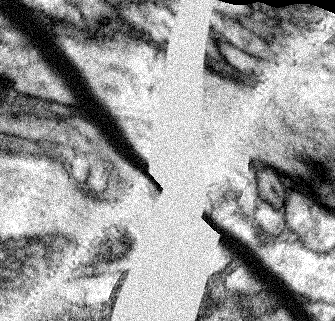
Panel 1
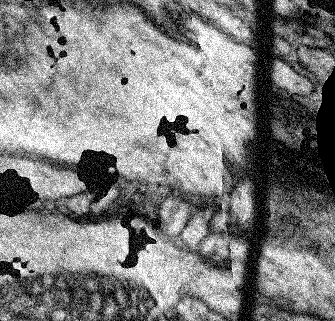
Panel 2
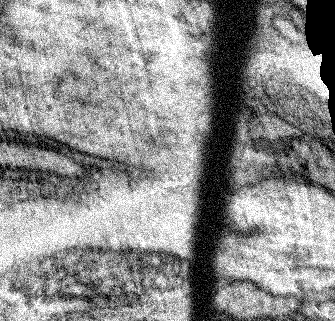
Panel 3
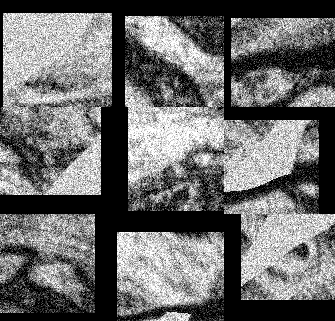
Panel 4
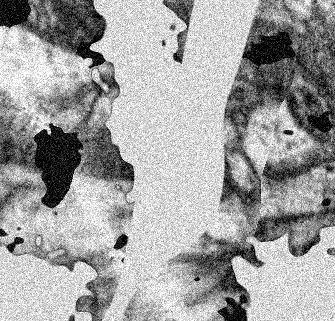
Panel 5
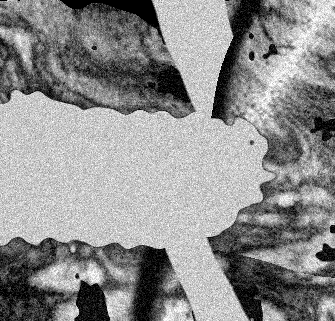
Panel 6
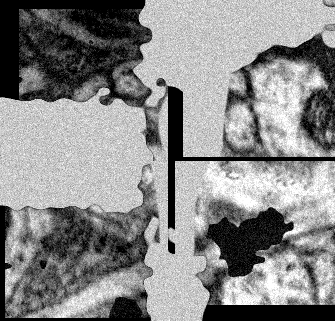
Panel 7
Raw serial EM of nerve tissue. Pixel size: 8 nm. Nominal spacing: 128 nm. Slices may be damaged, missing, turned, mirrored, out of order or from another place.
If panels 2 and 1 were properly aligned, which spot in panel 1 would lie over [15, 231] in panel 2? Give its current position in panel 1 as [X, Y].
[18, 181]

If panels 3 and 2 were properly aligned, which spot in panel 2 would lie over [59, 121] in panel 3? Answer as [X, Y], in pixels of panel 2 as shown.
[39, 141]

